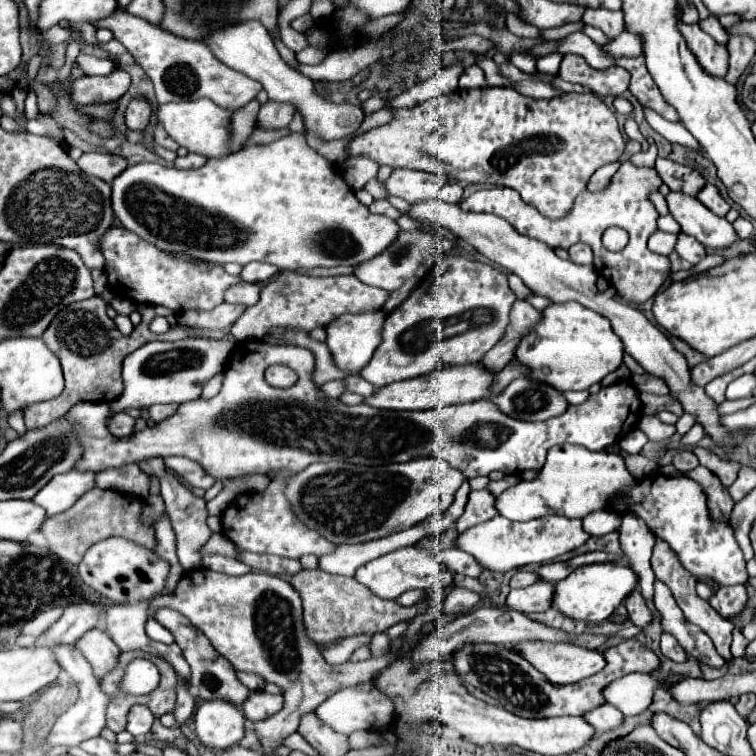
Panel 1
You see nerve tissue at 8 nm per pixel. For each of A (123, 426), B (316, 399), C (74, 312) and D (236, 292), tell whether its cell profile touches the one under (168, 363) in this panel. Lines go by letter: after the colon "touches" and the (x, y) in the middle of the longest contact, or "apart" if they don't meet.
A: touches (117, 414)
B: touches (228, 358)
C: touches (122, 368)
D: apart

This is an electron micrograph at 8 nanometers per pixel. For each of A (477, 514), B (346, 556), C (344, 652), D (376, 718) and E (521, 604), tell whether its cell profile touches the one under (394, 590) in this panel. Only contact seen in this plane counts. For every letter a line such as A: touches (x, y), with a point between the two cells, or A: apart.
A: apart
B: touches (369, 561)
C: apart
D: apart
E: apart

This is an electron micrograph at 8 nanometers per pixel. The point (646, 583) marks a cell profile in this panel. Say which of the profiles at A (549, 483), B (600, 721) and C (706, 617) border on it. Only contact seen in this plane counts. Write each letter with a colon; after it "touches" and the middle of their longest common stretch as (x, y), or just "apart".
A: touches (643, 522)
B: apart
C: touches (650, 560)

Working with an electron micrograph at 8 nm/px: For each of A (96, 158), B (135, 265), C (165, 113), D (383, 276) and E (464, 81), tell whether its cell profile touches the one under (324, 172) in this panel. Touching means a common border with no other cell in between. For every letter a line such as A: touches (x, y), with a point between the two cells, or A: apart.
A: touches (119, 174)
B: touches (145, 239)
C: touches (220, 156)
D: touches (380, 252)
E: apart

